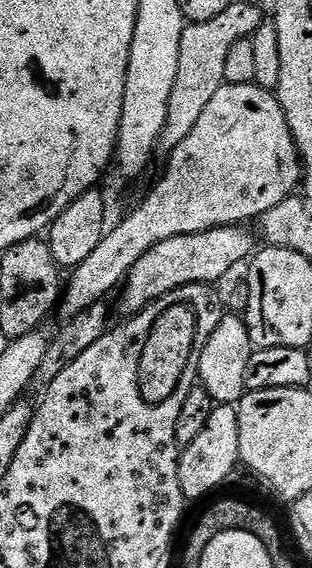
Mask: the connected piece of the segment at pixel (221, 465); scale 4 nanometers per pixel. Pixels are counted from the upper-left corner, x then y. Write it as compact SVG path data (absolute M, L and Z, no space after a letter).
M215 404L204 431L200 431L199 437L181 450L178 459L178 474L182 494L190 503L208 496L213 489L220 488L233 475L234 468L239 468L239 465L240 419L237 408L233 405Z

